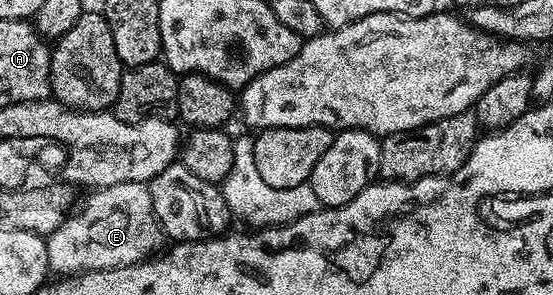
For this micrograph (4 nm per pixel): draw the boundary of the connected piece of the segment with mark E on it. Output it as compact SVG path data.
M123 182L98 188L90 196L93 197L86 202L82 212L74 211L46 239L50 273L72 278L83 272L105 273L112 268L130 268L132 264L150 259L158 251L156 248L163 241L163 233L153 212L148 184Z

